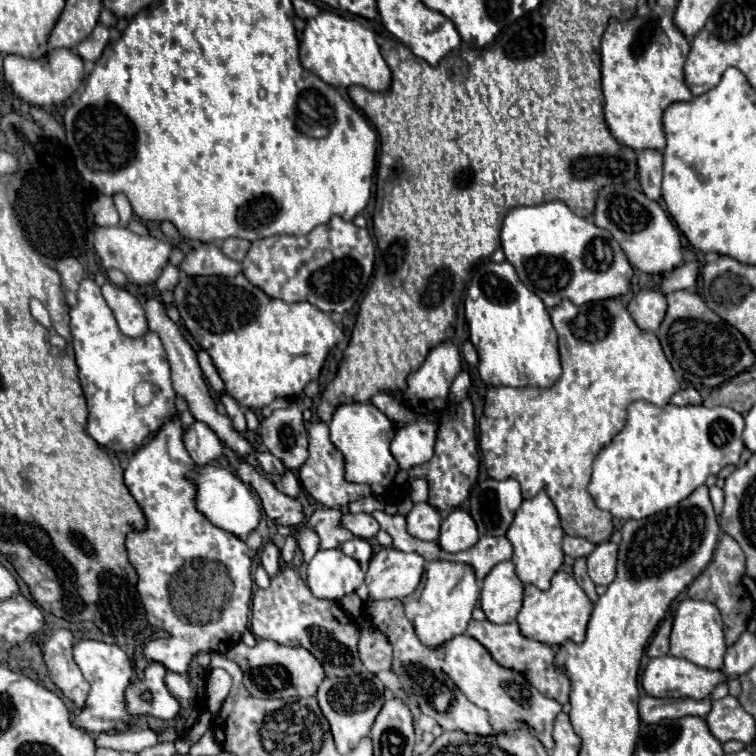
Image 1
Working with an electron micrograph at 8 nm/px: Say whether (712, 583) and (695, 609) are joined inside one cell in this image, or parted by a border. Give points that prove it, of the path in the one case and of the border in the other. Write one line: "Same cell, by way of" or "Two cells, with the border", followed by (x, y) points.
Two cells, with the border (685, 596), (694, 600), (705, 600), (716, 605), (723, 620), (723, 635), (726, 638), (727, 647)

